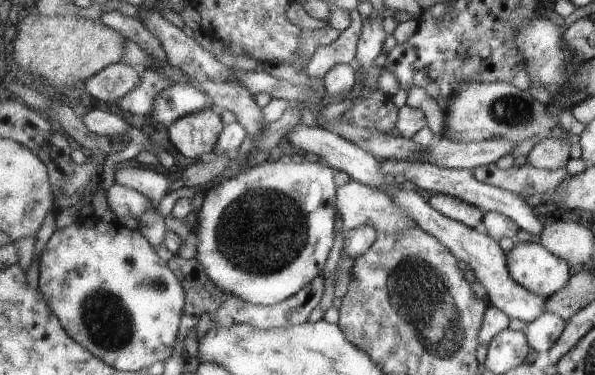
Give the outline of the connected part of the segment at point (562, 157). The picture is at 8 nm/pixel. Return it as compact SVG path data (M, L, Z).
M551 136L539 141L527 161L544 170L556 170L571 161L572 141L567 136Z

